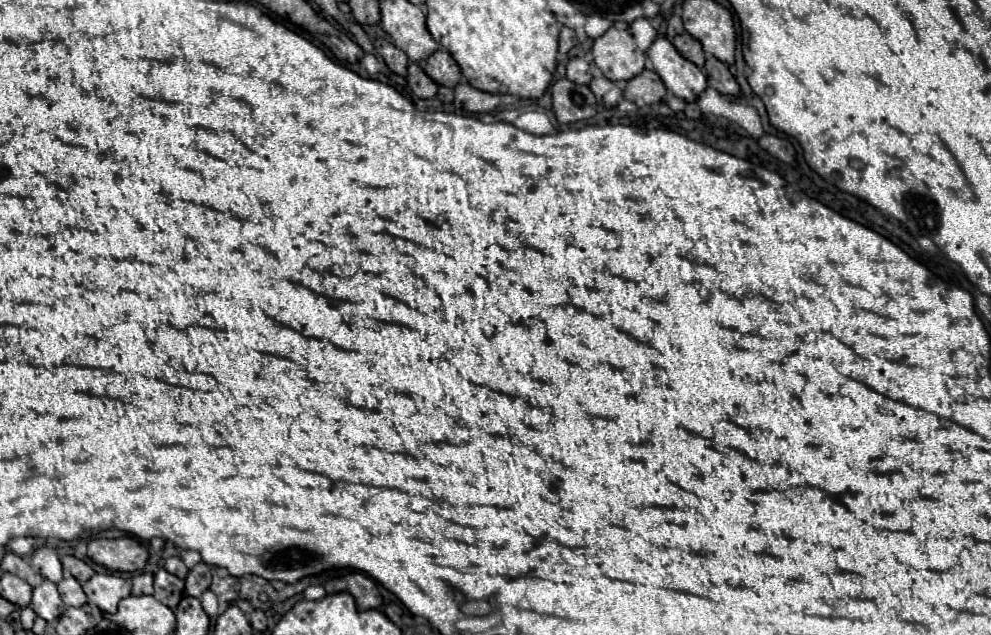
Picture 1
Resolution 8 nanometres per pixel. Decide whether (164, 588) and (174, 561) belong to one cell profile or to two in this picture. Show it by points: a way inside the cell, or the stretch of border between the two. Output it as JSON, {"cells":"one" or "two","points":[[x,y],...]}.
{"cells":"two","points":[[162,565],[164,569],[167,570],[167,572],[175,574],[175,576],[184,579]]}

